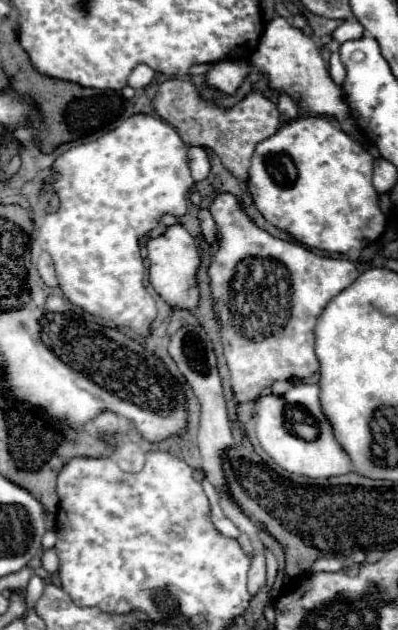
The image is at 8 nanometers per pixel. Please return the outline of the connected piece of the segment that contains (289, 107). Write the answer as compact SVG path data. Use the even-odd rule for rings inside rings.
M281 94L281 96L279 96L277 108L279 108L279 112L281 112L287 120L299 118L299 102L293 100L293 96L289 96L289 94Z

